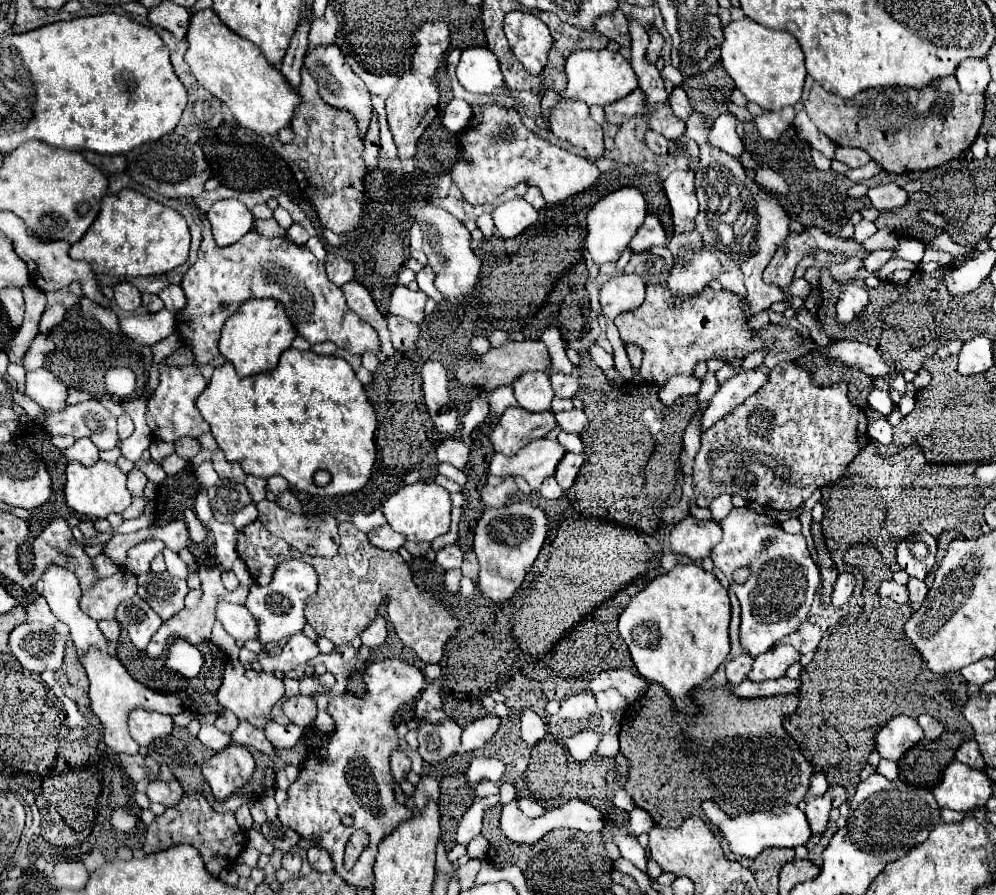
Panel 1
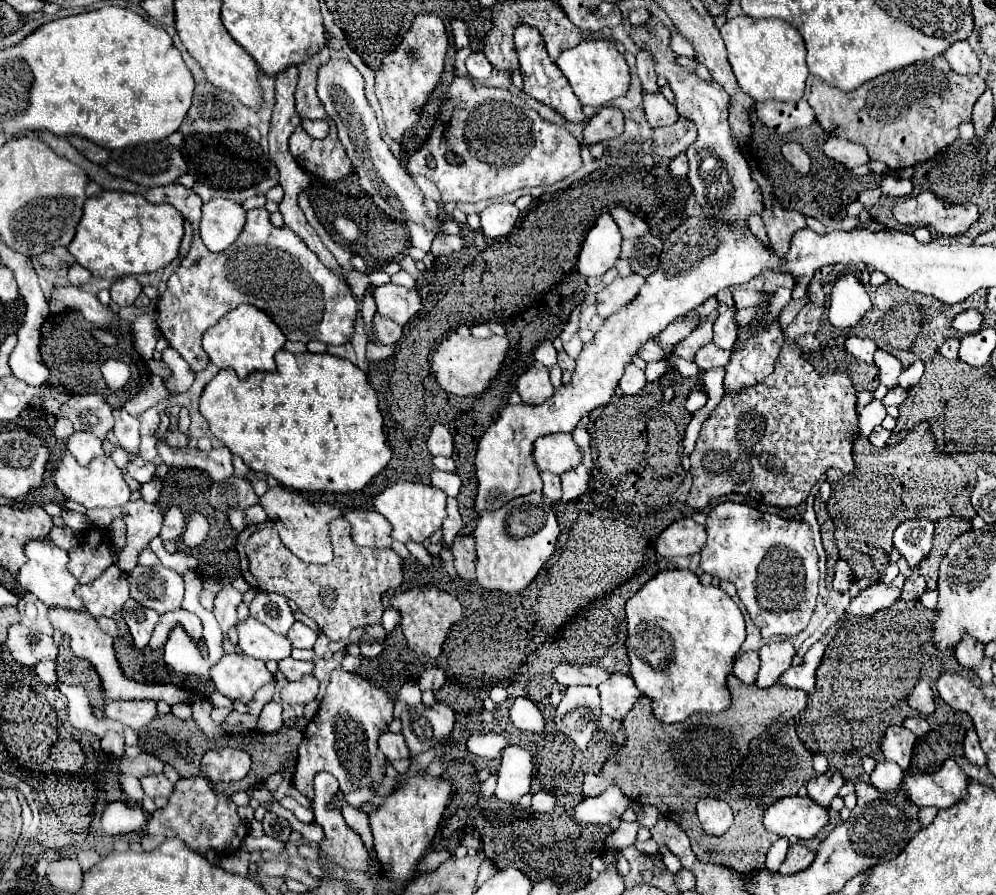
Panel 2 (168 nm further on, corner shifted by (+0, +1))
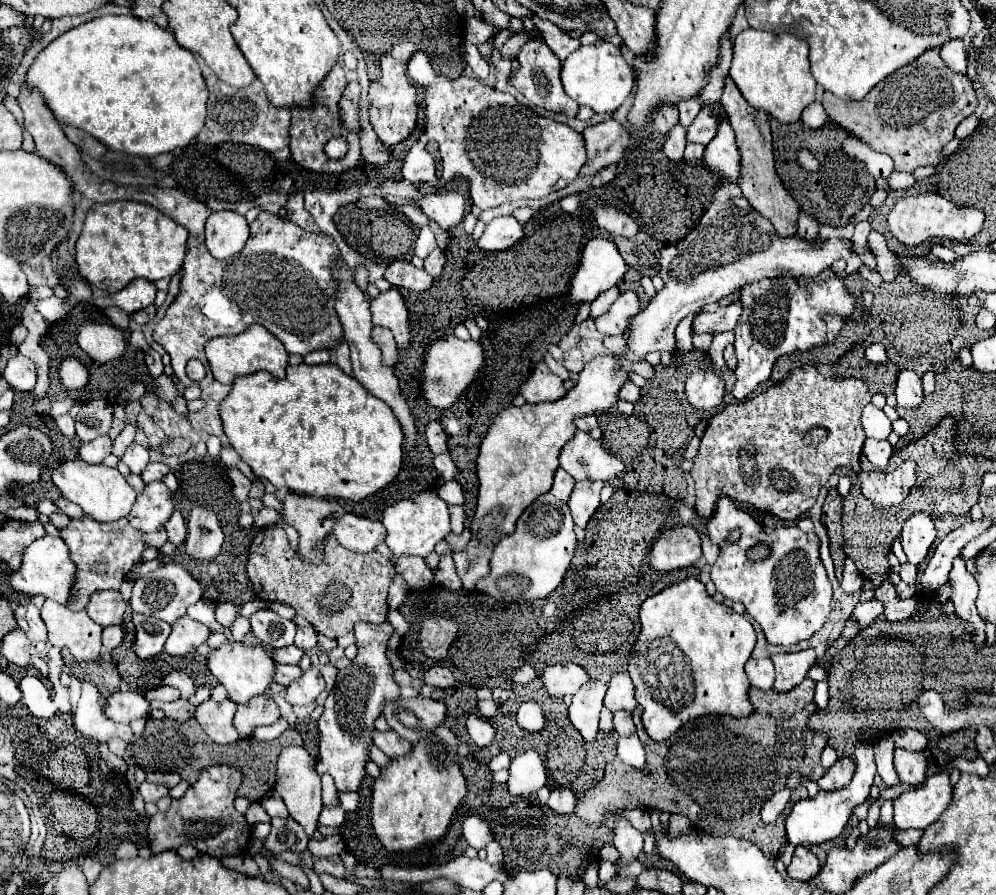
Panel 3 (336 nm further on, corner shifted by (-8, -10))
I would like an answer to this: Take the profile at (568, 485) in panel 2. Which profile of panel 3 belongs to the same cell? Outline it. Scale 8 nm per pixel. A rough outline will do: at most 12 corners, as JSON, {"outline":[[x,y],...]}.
{"outline":[[615,477],[608,481],[578,481],[570,495],[574,523],[586,529],[600,505],[600,489],[622,487]]}

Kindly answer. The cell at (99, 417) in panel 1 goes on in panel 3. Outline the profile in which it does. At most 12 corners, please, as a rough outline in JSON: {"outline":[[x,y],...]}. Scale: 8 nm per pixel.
{"outline":[[88,401],[76,417],[76,435],[92,441],[106,435],[112,405]]}

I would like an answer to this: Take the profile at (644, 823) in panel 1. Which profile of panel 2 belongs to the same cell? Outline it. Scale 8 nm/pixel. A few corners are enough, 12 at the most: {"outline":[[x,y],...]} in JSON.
{"outline":[[622,822],[604,842],[624,850],[636,842],[638,822]]}

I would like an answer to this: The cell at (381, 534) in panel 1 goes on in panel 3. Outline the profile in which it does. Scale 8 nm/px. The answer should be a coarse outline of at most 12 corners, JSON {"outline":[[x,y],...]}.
{"outline":[[342,515],[330,533],[342,547],[370,553],[386,539],[380,521]]}

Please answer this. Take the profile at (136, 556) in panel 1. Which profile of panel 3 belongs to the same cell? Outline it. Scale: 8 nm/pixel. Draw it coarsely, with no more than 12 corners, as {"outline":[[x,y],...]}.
{"outline":[[164,481],[144,485],[128,515],[132,527],[158,531],[172,515]]}

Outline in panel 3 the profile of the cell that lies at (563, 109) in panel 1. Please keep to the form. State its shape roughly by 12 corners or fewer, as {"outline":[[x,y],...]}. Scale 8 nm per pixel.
{"outline":[[526,41],[510,77],[536,107],[576,117],[560,83],[560,59]]}

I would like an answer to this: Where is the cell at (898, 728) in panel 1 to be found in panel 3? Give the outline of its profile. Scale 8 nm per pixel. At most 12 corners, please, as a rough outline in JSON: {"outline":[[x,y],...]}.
{"outline":[[896,749],[894,769],[902,783],[926,779],[920,751]]}

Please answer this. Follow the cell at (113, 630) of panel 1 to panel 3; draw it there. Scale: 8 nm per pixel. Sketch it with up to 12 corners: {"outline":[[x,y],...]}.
{"outline":[[118,625],[102,629],[102,643],[108,651],[116,649],[122,641]]}

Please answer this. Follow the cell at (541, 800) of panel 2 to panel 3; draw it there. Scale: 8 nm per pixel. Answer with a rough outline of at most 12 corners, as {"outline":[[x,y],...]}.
{"outline":[[550,787],[548,807],[574,813],[576,795],[566,787]]}

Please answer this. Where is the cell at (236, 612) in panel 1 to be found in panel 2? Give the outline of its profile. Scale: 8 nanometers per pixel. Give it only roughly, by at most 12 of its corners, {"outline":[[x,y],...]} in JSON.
{"outline":[[248,616],[236,624],[238,646],[258,660],[290,656],[286,636]]}

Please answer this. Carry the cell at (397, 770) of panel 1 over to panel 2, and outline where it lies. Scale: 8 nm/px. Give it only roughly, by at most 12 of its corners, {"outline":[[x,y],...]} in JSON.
{"outline":[[384,732],[378,740],[388,760],[410,758],[402,734]]}

